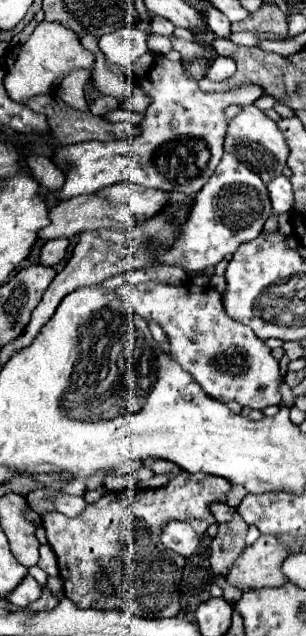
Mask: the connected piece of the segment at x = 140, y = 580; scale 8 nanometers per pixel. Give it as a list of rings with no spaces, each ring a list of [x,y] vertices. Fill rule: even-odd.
[[[182,470],[162,488],[106,492],[76,518],[50,512],[44,518],[44,526],[48,542],[58,556],[66,598],[80,608],[124,610],[142,618],[176,616],[180,610],[178,584],[182,574],[176,574],[176,566],[168,566],[168,550],[160,542],[160,532],[170,520],[180,520],[192,524],[199,535],[204,534],[216,522],[208,504],[222,502],[228,490],[230,482],[222,476],[192,476]],[[100,576],[108,578],[112,594],[104,596],[98,590]]]

